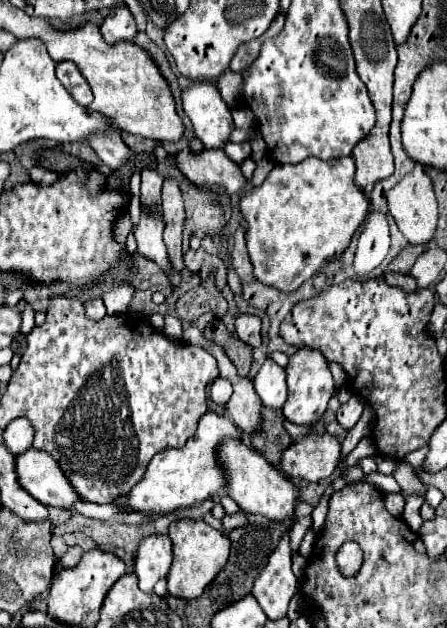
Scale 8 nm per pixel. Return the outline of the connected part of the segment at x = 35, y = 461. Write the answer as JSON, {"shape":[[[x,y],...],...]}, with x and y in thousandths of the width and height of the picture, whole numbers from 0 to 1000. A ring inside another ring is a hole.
{"shape":[[[74,712],[51,725],[38,725],[38,760],[51,779],[105,807],[159,811],[168,801],[186,798],[132,747],[128,734],[110,721]]]}

